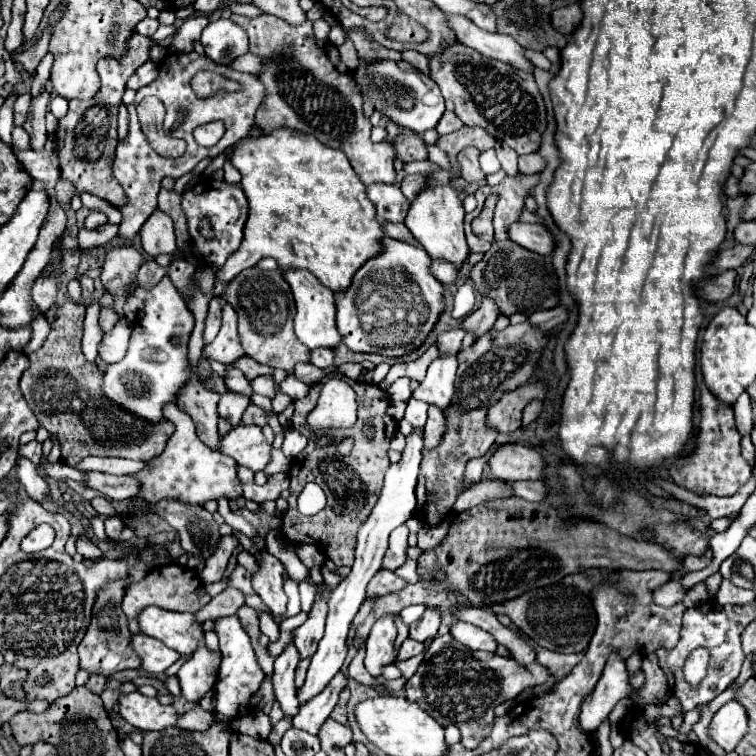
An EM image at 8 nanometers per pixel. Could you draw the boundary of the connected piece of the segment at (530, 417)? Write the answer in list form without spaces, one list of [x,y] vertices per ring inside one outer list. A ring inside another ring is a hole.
[[[534,400],[531,401],[525,408],[522,414],[522,426],[526,427],[534,420],[540,417],[543,408],[542,401]]]

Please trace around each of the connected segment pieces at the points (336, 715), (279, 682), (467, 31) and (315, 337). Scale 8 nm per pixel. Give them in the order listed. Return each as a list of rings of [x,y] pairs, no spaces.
[[[344,689],[342,695],[340,695],[340,701],[336,705],[336,709],[332,711],[332,719],[336,719],[338,723],[348,723],[348,713],[346,713],[346,705],[348,705],[348,699],[350,699],[350,691]]]
[[[292,643],[286,647],[286,651],[274,663],[274,675],[272,675],[274,693],[276,693],[276,701],[280,703],[286,717],[294,717],[300,709],[300,701],[296,701],[296,685],[294,685],[294,669],[296,669],[298,661],[300,661],[300,657]]]
[[[448,15],[448,23],[454,29],[456,37],[464,45],[476,49],[480,55],[504,61],[524,73],[534,71],[534,65],[528,61],[528,57],[524,57],[524,47],[520,47],[512,37],[478,29],[472,21],[458,15]]]
[[[292,269],[284,273],[284,279],[290,283],[294,301],[296,301],[296,317],[294,317],[294,329],[296,337],[310,349],[326,347],[336,349],[342,343],[342,337],[336,329],[336,305],[334,305],[334,293],[320,285],[316,277],[310,271],[304,269]]]

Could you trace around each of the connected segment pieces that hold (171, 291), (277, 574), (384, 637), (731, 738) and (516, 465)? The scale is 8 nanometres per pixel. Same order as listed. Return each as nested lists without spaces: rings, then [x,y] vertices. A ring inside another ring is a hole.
[[[164,277],[156,287],[146,291],[144,315],[132,325],[128,351],[122,361],[106,367],[102,391],[124,411],[156,423],[164,419],[164,405],[176,403],[178,391],[194,375],[188,359],[188,341],[194,329],[194,317],[170,277]]]
[[[266,549],[260,553],[260,571],[252,579],[254,591],[262,597],[262,601],[270,607],[272,613],[286,611],[286,593],[282,589],[282,563],[270,555]]]
[[[384,615],[380,621],[374,623],[366,641],[364,665],[372,677],[380,677],[386,665],[396,663],[394,641],[396,641],[394,615]]]
[[[728,701],[712,719],[708,735],[724,749],[724,751],[734,751],[738,741],[744,737],[748,731],[748,715],[746,709],[736,703]]]
[[[502,445],[488,461],[492,475],[502,481],[538,481],[546,477],[546,461],[524,445]]]

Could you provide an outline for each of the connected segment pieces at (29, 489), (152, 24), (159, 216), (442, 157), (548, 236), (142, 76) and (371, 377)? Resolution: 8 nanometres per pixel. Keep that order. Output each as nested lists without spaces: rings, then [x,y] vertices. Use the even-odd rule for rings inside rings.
[[[18,457],[16,469],[18,469],[18,479],[22,483],[22,491],[28,497],[32,497],[32,501],[40,501],[40,505],[44,505],[50,495],[50,487],[48,481],[36,473],[36,465],[24,457]]]
[[[146,17],[144,21],[140,21],[140,25],[136,27],[136,31],[138,31],[138,33],[142,33],[144,37],[150,37],[150,35],[158,29],[158,25],[160,25],[160,23],[158,23],[158,19],[150,19],[150,17]]]
[[[160,209],[144,223],[144,227],[140,231],[140,237],[142,237],[144,251],[152,257],[156,257],[160,253],[174,253],[176,251],[174,223]]]
[[[428,147],[428,151],[432,157],[432,163],[438,163],[442,169],[450,169],[450,161],[448,161],[446,151],[442,151],[440,147]]]
[[[514,223],[508,231],[510,239],[522,245],[528,251],[548,255],[556,247],[552,233],[544,225],[530,225],[530,223]]]
[[[148,61],[148,63],[144,63],[144,65],[128,79],[128,87],[134,89],[134,91],[138,91],[140,87],[152,83],[156,77],[158,77],[158,69],[156,69],[154,61]]]
[[[387,363],[380,364],[372,371],[366,372],[366,382],[369,384],[378,385],[380,381],[386,376],[390,369],[390,365]]]

